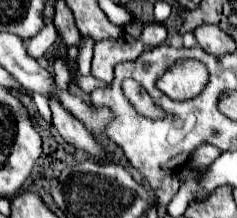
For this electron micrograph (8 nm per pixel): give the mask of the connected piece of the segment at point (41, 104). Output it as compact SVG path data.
M33 93L32 99L35 102L38 113L41 114L49 124L52 124L52 113L47 98L39 93Z

